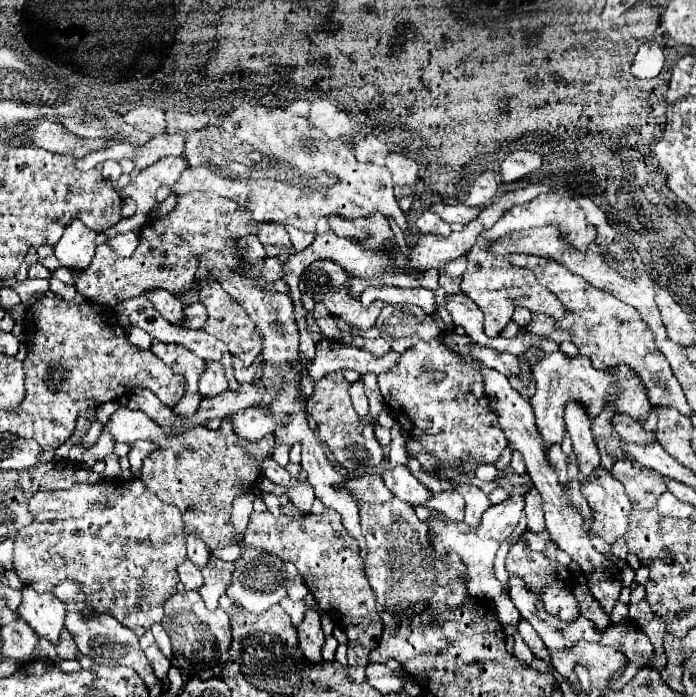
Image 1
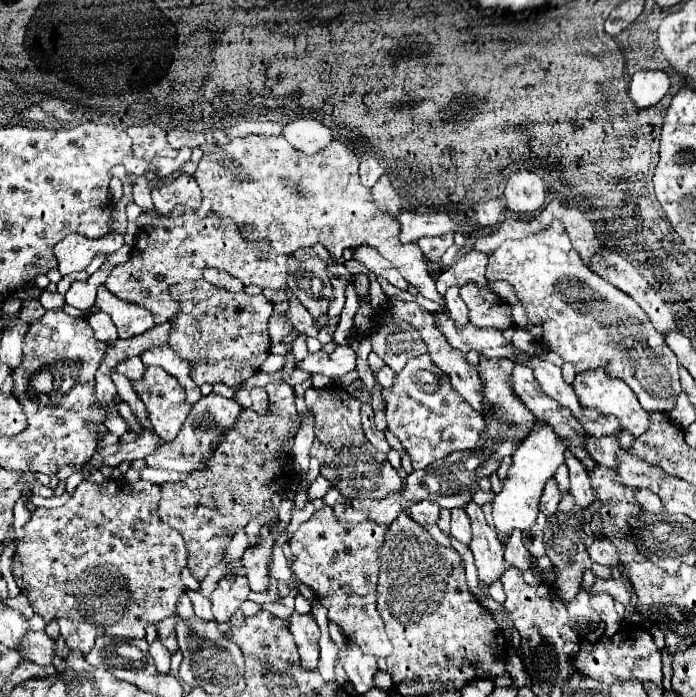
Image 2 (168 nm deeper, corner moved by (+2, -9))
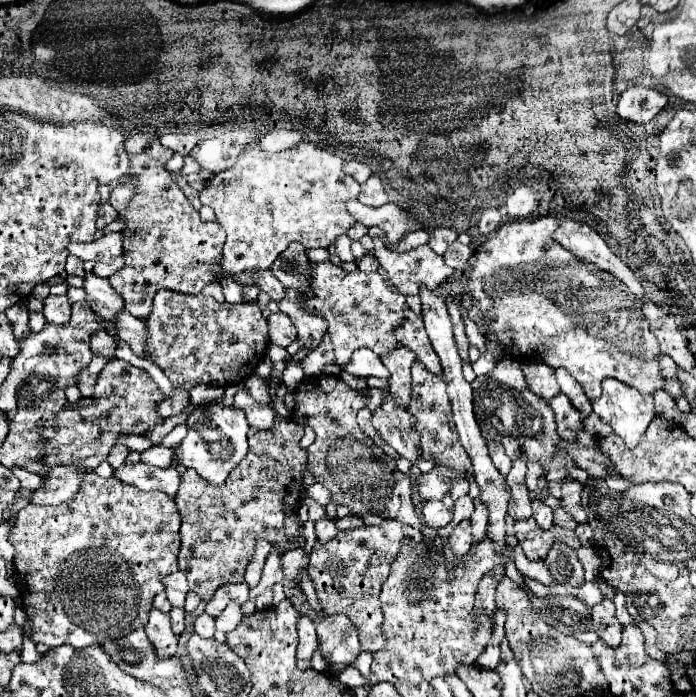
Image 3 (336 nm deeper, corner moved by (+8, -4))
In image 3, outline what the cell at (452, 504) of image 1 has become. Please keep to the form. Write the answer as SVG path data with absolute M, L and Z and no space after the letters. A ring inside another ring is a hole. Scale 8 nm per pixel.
M462 520L450 534L448 538L448 544L454 552L454 556L460 560L466 556L466 552L470 550L472 546L472 534L470 534L470 522L468 520Z

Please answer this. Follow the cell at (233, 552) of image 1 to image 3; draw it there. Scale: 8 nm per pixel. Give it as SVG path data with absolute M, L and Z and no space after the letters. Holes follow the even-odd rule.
M302 616L298 620L298 636L300 636L300 644L298 644L298 654L296 654L296 660L298 660L298 668L300 670L308 670L310 668L310 658L312 654L316 652L316 628L314 628L314 622L306 616Z

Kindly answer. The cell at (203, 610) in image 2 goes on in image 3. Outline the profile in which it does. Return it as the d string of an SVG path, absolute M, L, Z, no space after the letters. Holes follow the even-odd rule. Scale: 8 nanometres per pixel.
M206 612L200 614L200 616L196 618L196 622L194 622L194 632L196 632L198 636L202 636L202 638L212 638L214 632L216 632L216 628L214 628L214 618L208 616Z

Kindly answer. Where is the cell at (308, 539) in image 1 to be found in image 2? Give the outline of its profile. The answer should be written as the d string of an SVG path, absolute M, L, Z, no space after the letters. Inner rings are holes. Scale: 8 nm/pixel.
M322 507L310 521L300 525L290 539L290 551L294 553L292 569L296 577L308 585L316 599L328 609L328 621L336 623L362 653L374 657L388 657L392 653L384 623L376 611L378 549L384 541L384 531L386 527L370 519L362 523L340 521L332 507Z

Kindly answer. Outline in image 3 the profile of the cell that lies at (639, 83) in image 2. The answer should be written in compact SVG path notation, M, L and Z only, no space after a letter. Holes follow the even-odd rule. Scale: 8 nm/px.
M630 86L622 98L618 100L616 114L628 122L650 122L656 114L666 108L668 100L660 90L644 88L644 86Z

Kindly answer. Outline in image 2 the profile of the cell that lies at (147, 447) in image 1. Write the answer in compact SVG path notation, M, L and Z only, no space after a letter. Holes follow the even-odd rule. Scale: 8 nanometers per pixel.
M210 393L210 395L202 397L198 403L192 405L192 411L188 413L186 423L184 423L182 431L178 433L178 437L174 441L170 441L170 443L164 443L160 449L144 459L146 467L170 469L170 471L186 471L186 473L192 473L194 469L202 469L206 457L220 443L222 435L234 425L240 409L242 407L234 399L226 399L226 397L216 395L216 393Z

